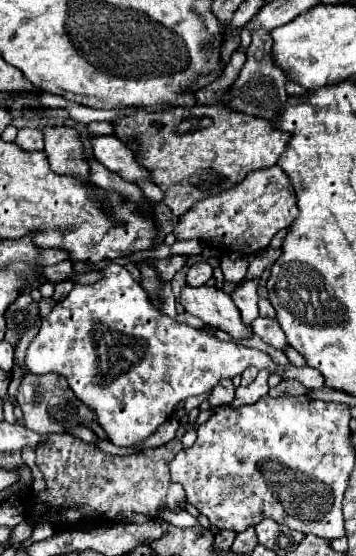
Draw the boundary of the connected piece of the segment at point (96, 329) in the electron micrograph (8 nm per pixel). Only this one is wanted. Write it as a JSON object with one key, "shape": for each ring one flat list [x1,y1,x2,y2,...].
{"shape":[[114,262,102,270,102,278,98,282,74,284,72,292,60,300,46,318,42,318,40,332,26,352,28,371,32,374,56,372,64,376,74,394,94,408,100,426,116,446,138,444,172,416,174,404,188,396,210,392,220,378,240,376,248,366,270,368,270,372,276,372,276,364,268,354,232,342,222,342,154,310,142,286,124,266]]}

